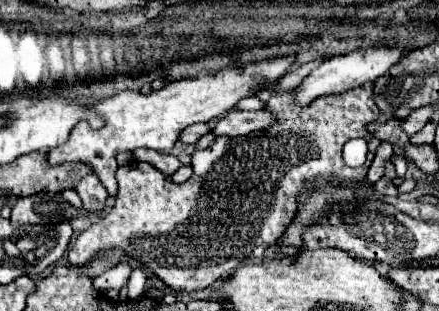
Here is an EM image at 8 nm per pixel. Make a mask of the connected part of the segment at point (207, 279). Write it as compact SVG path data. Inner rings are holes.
M373 82L341 94L315 98L307 106L295 104L293 90L273 94L267 102L267 110L277 114L275 126L245 136L221 136L209 148L197 150L191 162L193 176L185 184L171 182L147 162L135 160L121 166L117 170L119 194L115 206L99 224L93 224L75 240L75 246L69 250L69 262L73 266L85 266L105 248L119 248L157 274L173 292L205 290L213 286L215 280L239 268L245 260L263 256L263 252L277 242L295 214L297 200L307 190L305 184L311 190L311 186L317 184L321 176L323 180L339 176L339 182L361 182L365 178L375 150L381 144L381 140L367 130L367 124L381 116L381 110L373 100ZM353 138L363 138L369 146L367 162L361 168L349 168L341 158L343 144Z

